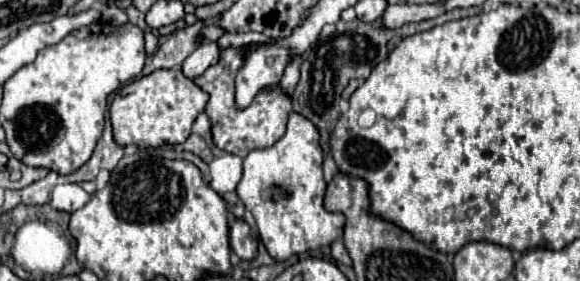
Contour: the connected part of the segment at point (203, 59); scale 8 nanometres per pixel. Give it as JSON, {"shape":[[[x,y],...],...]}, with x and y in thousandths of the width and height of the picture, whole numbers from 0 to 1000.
{"shape":[[[348,149],[314,228],[314,263],[328,285],[341,278],[355,242],[362,242],[369,221],[376,221],[379,171],[372,149]]]}

